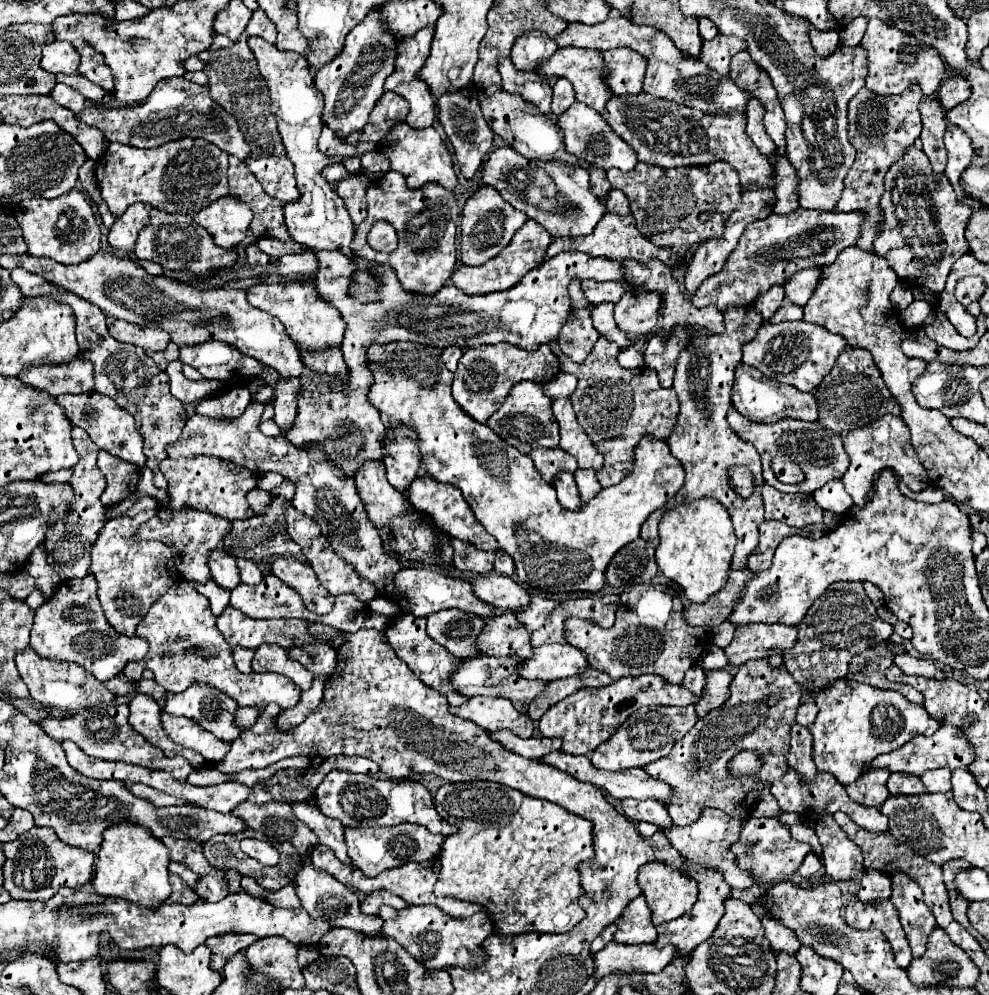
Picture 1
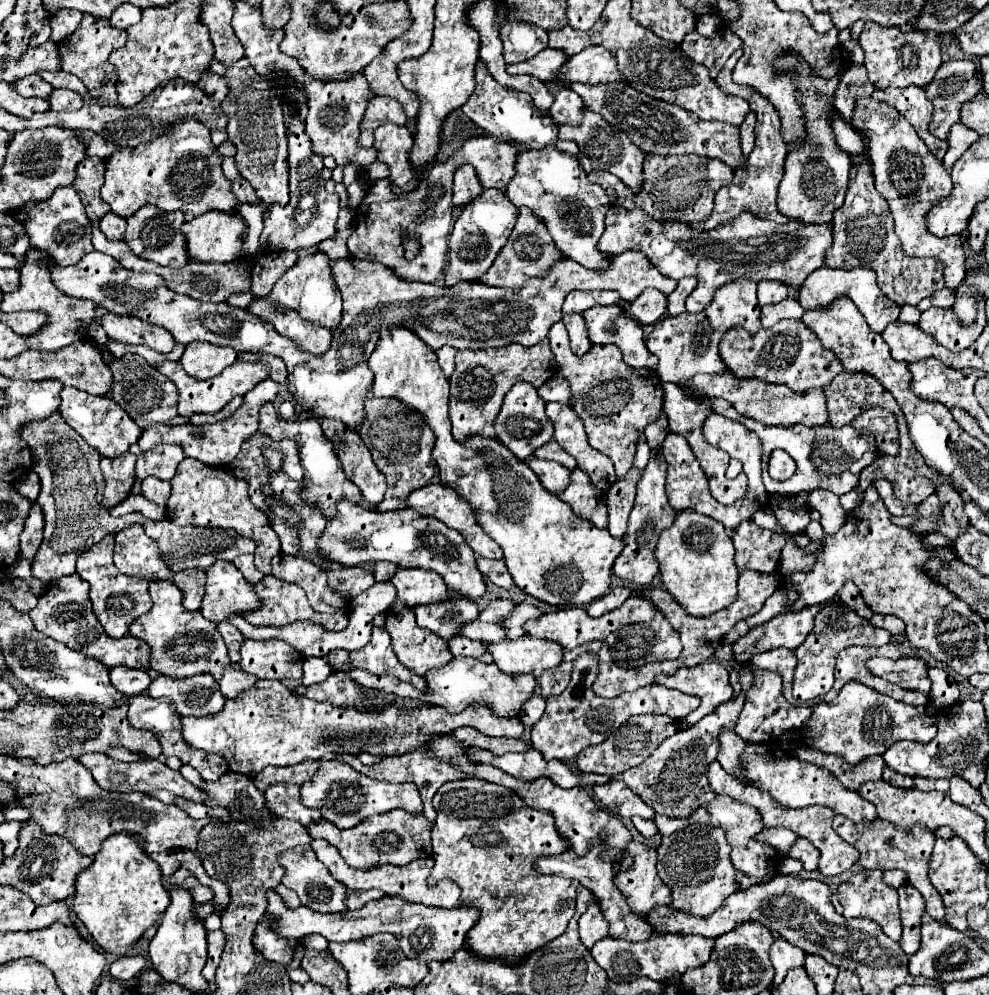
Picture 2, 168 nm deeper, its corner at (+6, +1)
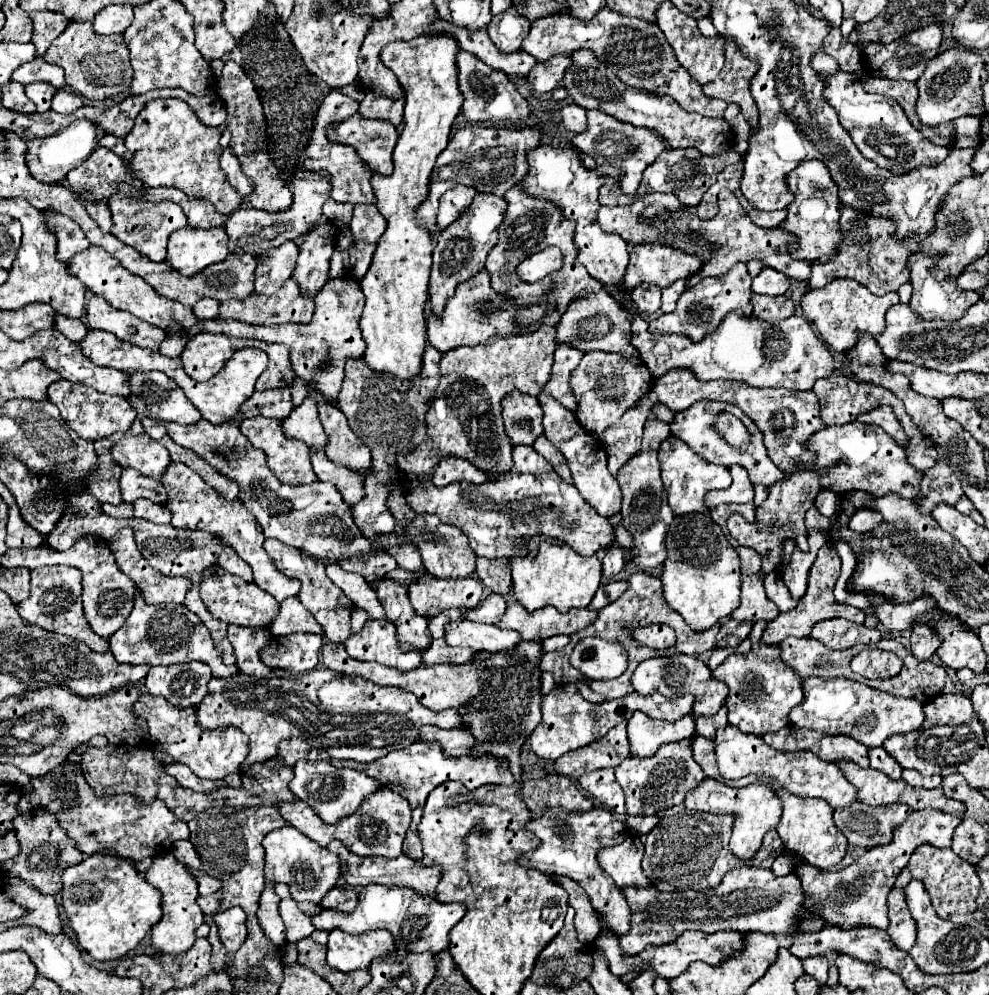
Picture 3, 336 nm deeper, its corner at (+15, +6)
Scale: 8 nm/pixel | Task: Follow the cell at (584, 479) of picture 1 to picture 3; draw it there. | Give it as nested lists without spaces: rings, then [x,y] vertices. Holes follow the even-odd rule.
[[[511,470],[493,482],[457,482],[445,488],[437,488],[433,482],[425,480],[407,492],[407,502],[417,514],[435,514],[443,524],[461,528],[473,546],[473,552],[485,558],[529,554],[525,542],[533,536],[557,538],[583,556],[599,554],[615,540],[609,520],[599,516],[593,506],[581,498],[579,490],[573,484],[563,482],[555,472],[531,476]]]

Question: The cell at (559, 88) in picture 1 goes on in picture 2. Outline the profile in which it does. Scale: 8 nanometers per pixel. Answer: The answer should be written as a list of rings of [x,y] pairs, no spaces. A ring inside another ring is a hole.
[[[562,87],[556,95],[554,95],[554,103],[550,107],[550,117],[556,123],[566,123],[566,125],[580,125],[582,123],[582,99],[580,95],[576,95],[572,89]]]

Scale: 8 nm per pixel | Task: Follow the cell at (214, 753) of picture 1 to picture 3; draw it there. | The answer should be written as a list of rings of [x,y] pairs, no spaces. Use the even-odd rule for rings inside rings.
[[[315,668],[303,674],[303,678],[257,680],[245,674],[211,678],[209,694],[197,706],[197,720],[203,728],[235,726],[249,736],[251,752],[241,764],[241,770],[273,758],[279,742],[291,736],[305,736],[311,746],[325,748],[331,758],[373,762],[393,750],[411,746],[419,736],[419,728],[425,724],[439,728],[461,726],[461,716],[455,708],[445,712],[427,710],[407,690],[377,686],[361,676],[351,678],[327,668]]]

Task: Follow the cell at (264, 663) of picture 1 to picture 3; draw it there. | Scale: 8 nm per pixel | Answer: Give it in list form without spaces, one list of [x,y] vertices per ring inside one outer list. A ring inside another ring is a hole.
[[[229,626],[227,638],[235,648],[237,668],[241,674],[249,674],[255,678],[267,678],[273,674],[273,670],[259,660],[259,650],[269,642],[267,632],[243,626]]]

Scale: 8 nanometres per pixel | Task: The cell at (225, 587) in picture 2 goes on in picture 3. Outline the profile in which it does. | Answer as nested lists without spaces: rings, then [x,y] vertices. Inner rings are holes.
[[[217,564],[203,570],[201,598],[209,608],[209,612],[213,614],[213,618],[225,624],[237,624],[237,626],[257,628],[257,630],[269,630],[269,622],[277,616],[279,610],[279,602],[273,596],[269,596],[265,590],[261,590],[255,582],[245,582],[243,578],[229,574]]]

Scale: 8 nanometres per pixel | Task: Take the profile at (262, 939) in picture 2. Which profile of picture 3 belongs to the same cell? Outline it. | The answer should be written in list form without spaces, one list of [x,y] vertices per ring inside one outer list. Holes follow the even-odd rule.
[[[267,882],[265,884],[265,890],[261,892],[261,898],[259,898],[259,910],[257,910],[257,918],[259,918],[259,924],[265,932],[265,936],[275,944],[275,946],[283,946],[287,942],[285,938],[285,924],[279,916],[279,896],[275,894],[275,882]]]

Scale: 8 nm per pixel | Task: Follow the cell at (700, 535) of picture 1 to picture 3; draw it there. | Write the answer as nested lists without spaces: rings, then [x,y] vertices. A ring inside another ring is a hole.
[[[709,514],[675,516],[667,532],[667,560],[663,562],[661,582],[667,604],[679,612],[695,632],[709,630],[721,618],[731,616],[739,606],[739,554]]]

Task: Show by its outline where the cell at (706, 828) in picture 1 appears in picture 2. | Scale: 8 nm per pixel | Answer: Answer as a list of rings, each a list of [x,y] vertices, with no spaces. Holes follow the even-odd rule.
[[[718,795],[714,801],[698,807],[688,819],[670,819],[670,817],[664,817],[664,815],[656,815],[654,817],[654,823],[656,823],[656,827],[658,827],[658,831],[662,835],[672,835],[674,831],[682,829],[688,823],[702,823],[702,825],[710,825],[710,827],[722,827],[724,829],[724,835],[728,839],[728,845],[732,847],[730,861],[732,861],[734,869],[742,871],[744,875],[748,875],[752,879],[758,879],[758,883],[768,883],[774,877],[776,853],[774,853],[772,847],[754,841],[754,835],[764,829],[758,817],[760,815],[758,815],[758,811],[754,807],[744,805],[744,803],[738,803],[738,801],[734,801],[734,799],[726,797],[726,795]]]

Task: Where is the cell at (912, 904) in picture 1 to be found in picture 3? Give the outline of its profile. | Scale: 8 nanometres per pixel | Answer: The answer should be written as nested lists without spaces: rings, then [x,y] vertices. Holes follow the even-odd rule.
[[[893,888],[889,894],[889,928],[887,934],[891,936],[893,944],[905,952],[909,952],[915,944],[915,922],[909,914],[907,902],[905,902],[905,892],[901,888]]]

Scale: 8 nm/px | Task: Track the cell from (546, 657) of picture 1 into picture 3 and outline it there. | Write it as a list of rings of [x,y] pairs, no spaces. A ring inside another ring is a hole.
[[[463,618],[445,626],[445,640],[449,642],[449,646],[467,646],[471,650],[487,652],[509,652],[519,644],[521,634],[517,634],[515,630],[503,630],[499,626],[477,624]]]

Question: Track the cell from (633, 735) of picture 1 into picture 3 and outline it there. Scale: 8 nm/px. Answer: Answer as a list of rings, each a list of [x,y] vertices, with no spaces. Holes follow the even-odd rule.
[[[627,724],[615,726],[607,736],[591,742],[581,750],[573,750],[555,760],[555,772],[569,778],[579,778],[585,772],[615,768],[625,758],[629,758],[629,740],[627,740]]]

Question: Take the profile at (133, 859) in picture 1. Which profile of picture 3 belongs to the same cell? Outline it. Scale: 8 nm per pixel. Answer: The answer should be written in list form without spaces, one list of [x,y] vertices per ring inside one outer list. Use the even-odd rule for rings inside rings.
[[[93,854],[81,864],[69,866],[63,872],[63,890],[61,890],[61,906],[65,910],[65,916],[69,920],[69,926],[77,934],[77,942],[83,946],[83,950],[101,962],[107,960],[119,960],[129,950],[133,950],[147,932],[161,920],[161,894],[157,888],[153,888],[149,882],[145,882],[143,876],[137,874],[133,864],[129,860],[123,860],[119,856],[103,856]]]

